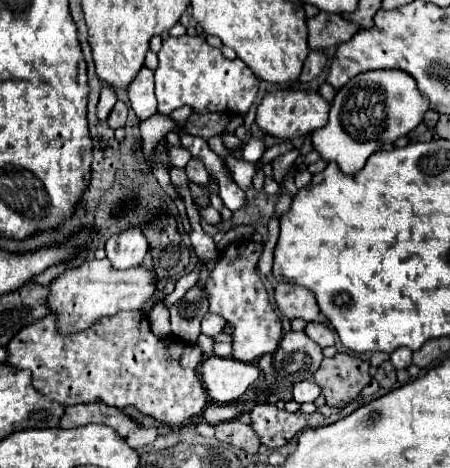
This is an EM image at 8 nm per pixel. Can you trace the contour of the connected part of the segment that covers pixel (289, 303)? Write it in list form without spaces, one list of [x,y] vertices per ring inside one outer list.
[[[279,283],[275,287],[275,301],[279,311],[289,319],[305,319],[305,321],[317,321],[319,319],[319,307],[315,301],[315,295],[293,283]]]

